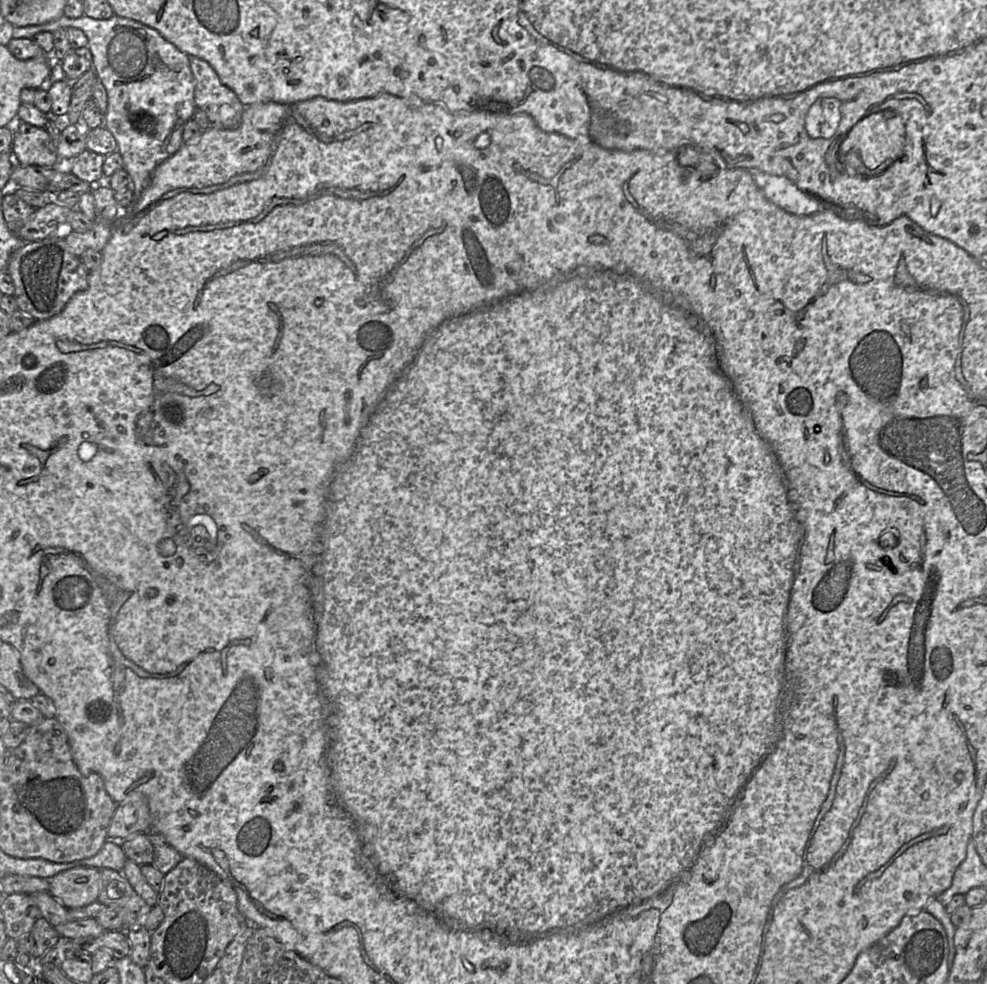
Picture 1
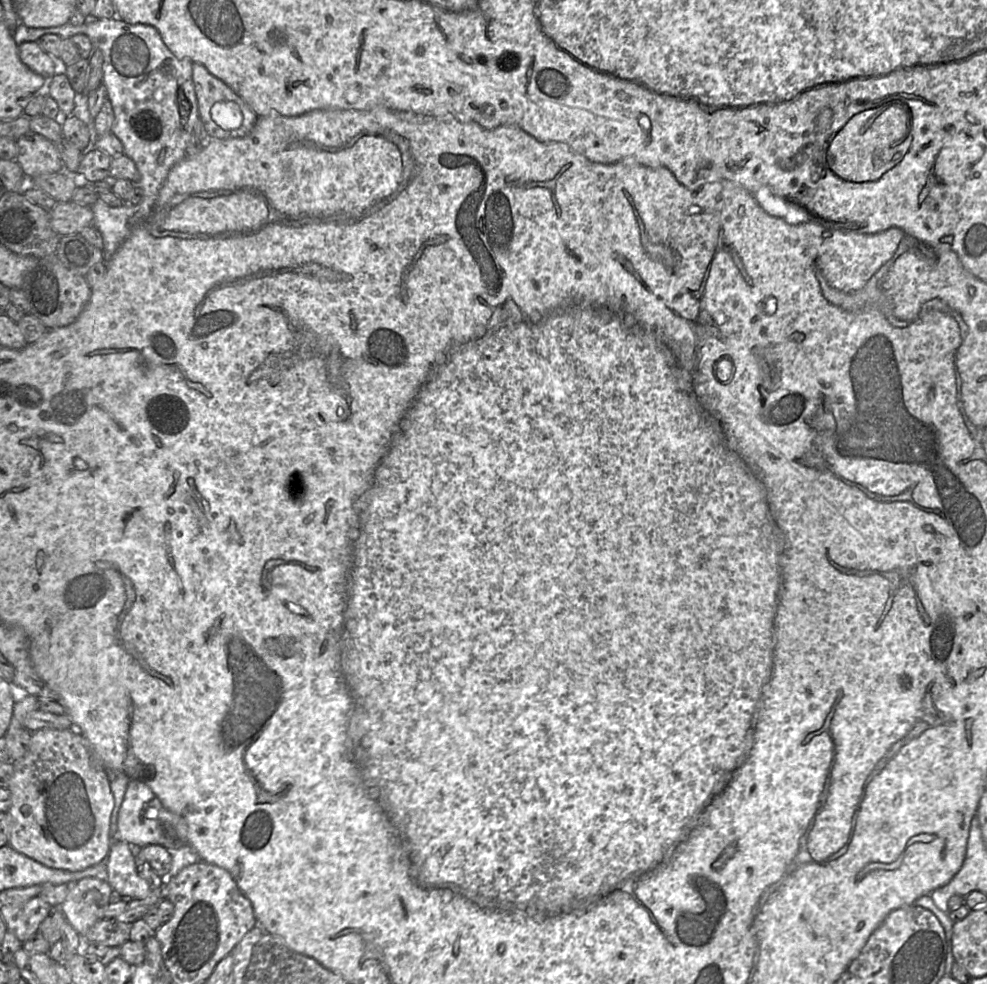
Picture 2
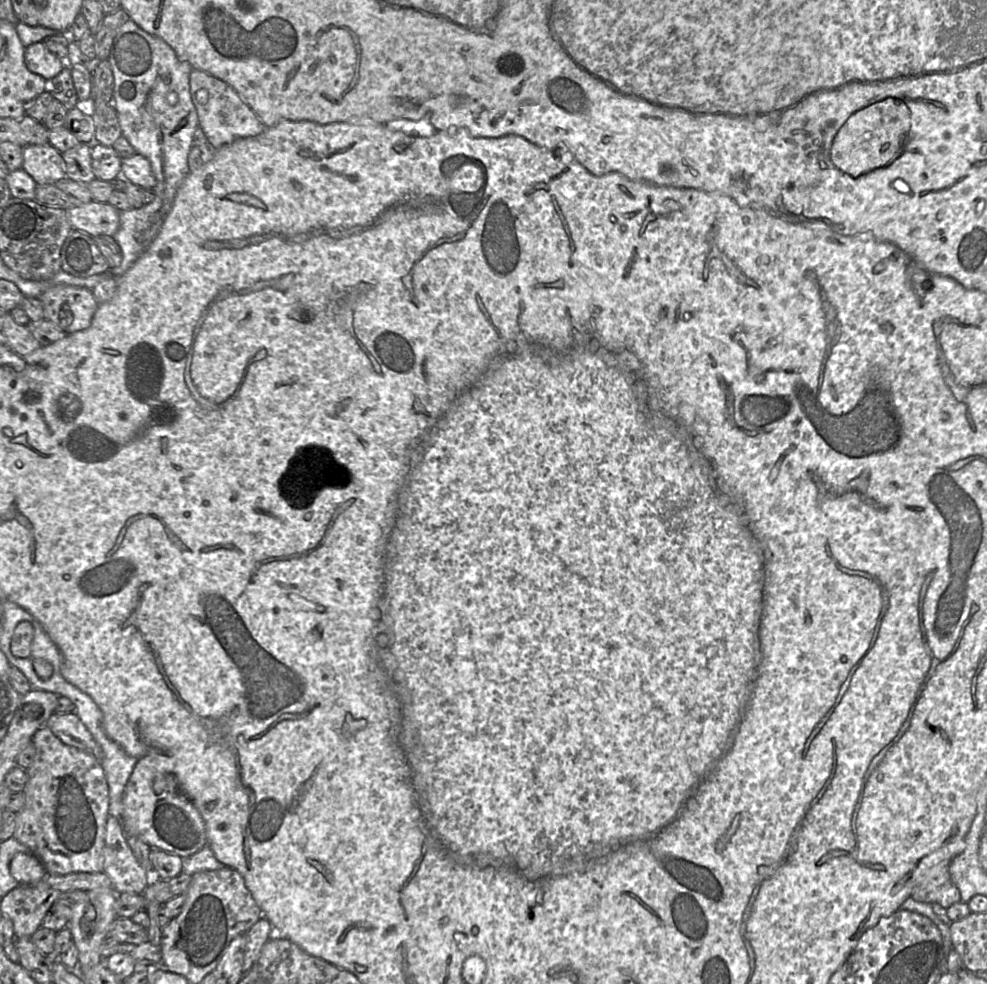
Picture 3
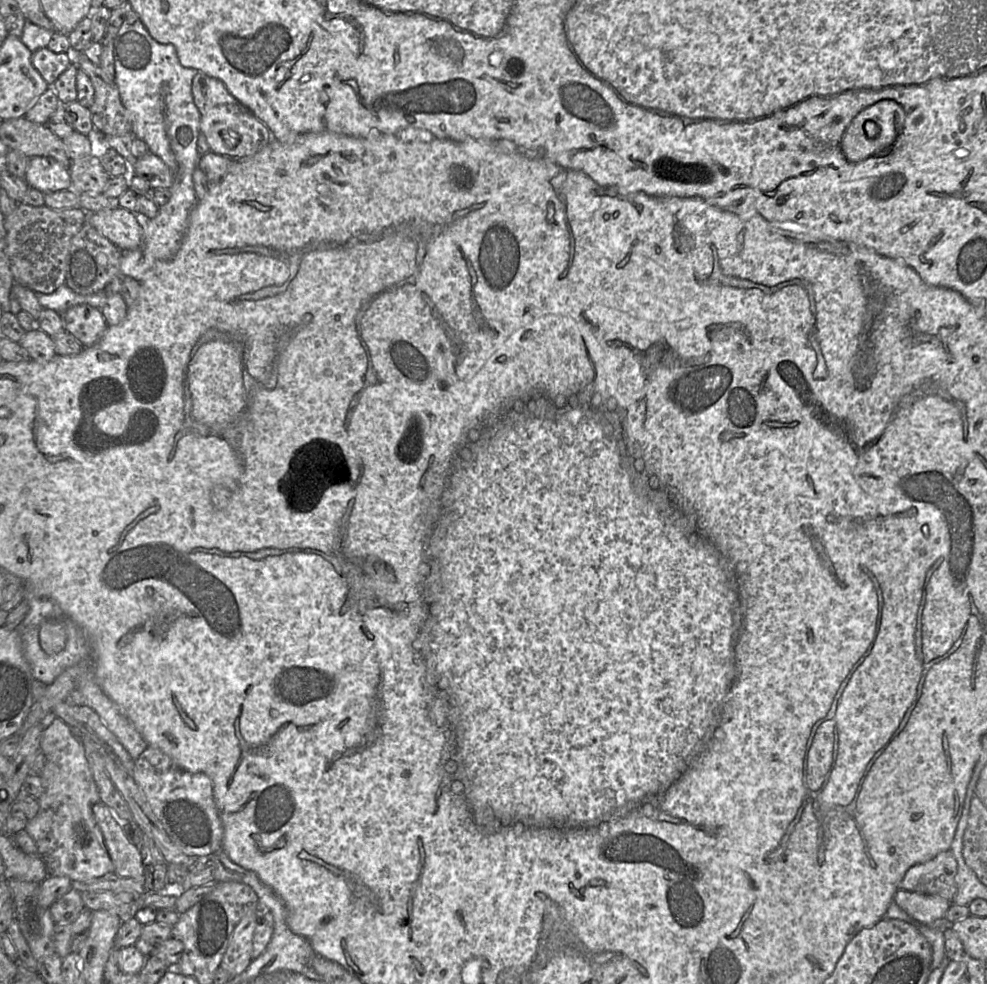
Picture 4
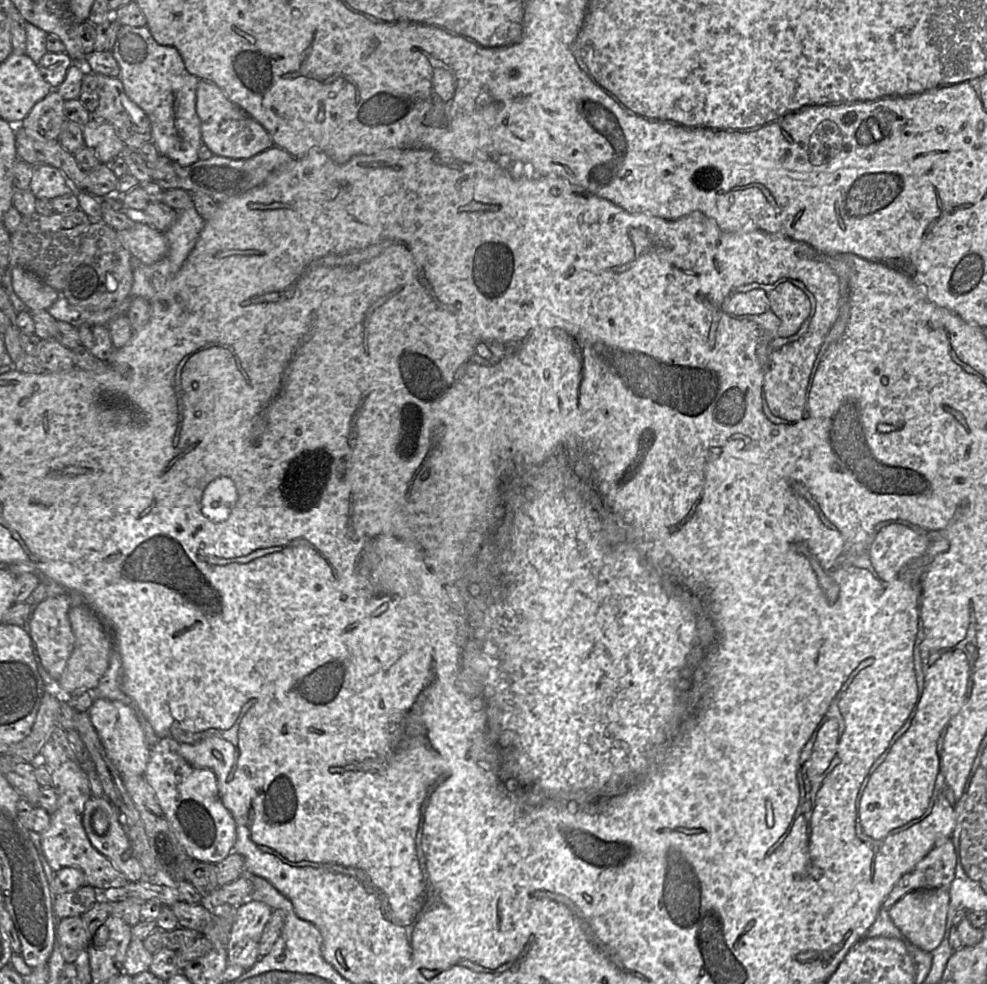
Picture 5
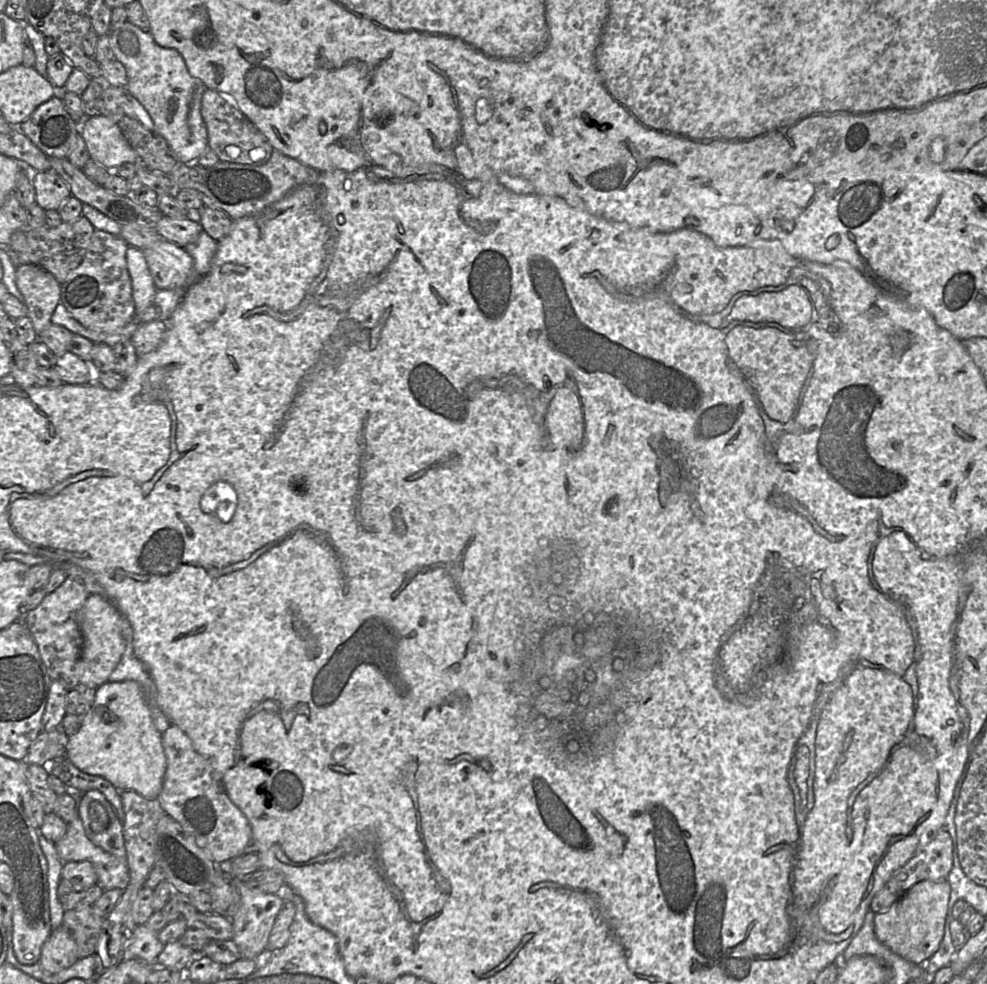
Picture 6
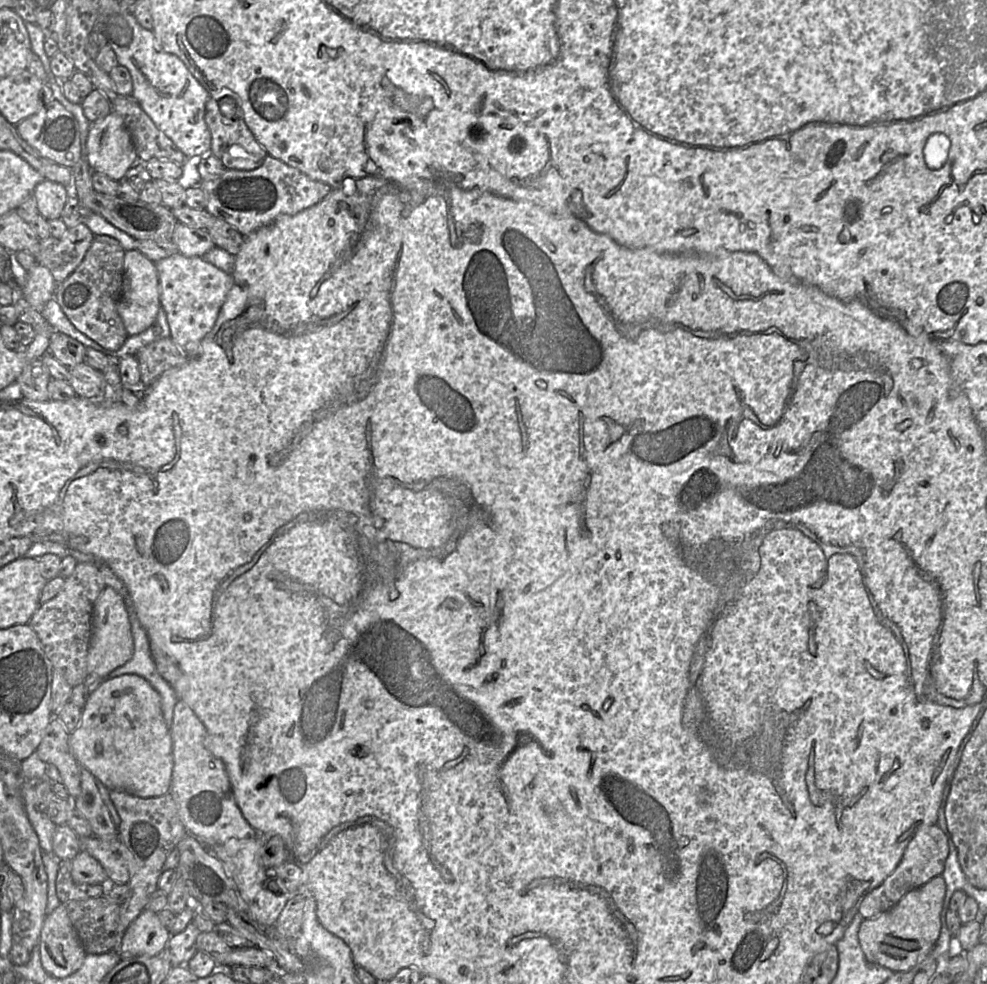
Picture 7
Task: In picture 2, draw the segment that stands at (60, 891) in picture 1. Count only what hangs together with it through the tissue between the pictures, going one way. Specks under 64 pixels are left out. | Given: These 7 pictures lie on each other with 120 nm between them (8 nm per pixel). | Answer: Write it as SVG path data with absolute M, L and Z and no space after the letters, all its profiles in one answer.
M91 877L67 885L69 891L61 909L83 939L86 932L102 919L105 908L114 898L113 889L107 880Z

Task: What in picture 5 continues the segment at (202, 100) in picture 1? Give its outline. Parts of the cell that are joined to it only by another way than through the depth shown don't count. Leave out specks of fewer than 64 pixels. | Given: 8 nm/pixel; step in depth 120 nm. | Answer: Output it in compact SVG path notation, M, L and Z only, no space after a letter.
M200 79L198 82L196 112L201 121L202 141L214 155L248 159L274 146L267 130L209 80Z

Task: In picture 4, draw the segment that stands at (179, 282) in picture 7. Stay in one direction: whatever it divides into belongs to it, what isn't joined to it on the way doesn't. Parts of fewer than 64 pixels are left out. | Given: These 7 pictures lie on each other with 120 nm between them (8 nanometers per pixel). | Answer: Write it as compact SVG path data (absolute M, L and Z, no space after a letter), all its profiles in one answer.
M115 206L98 212L87 212L87 223L108 238L122 251L138 248L143 240L143 228L136 215Z

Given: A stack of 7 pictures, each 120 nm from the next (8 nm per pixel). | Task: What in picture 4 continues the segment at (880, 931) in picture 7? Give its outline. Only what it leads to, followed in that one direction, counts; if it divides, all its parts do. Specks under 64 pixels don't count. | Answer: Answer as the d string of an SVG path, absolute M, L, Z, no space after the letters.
M899 889L893 901L909 916L929 927L945 929L948 925L945 915L951 901L938 896Z

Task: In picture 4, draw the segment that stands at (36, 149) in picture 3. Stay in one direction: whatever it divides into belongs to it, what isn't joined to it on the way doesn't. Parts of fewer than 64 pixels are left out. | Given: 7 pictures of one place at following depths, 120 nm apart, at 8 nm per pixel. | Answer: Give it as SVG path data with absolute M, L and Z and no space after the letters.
M34 156L29 158L24 180L29 187L44 194L72 189L68 167L52 157Z

